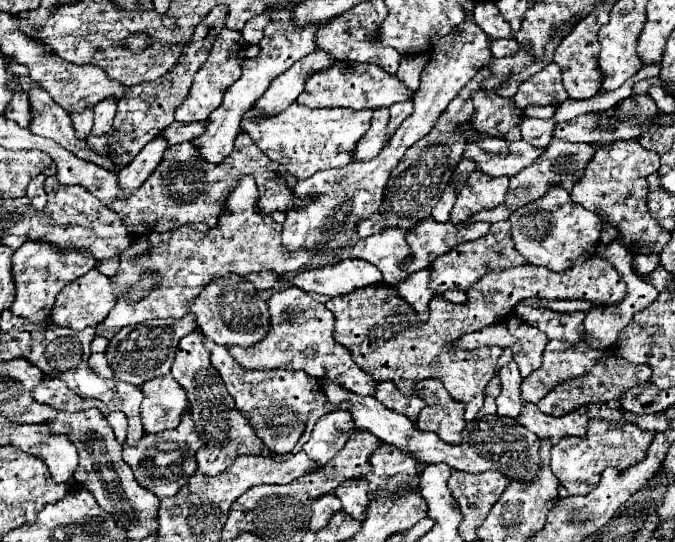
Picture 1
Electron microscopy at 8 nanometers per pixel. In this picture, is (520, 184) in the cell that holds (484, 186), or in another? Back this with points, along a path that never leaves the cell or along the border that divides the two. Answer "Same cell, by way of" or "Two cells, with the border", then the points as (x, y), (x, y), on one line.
Two cells, with the border (465, 221), (473, 213), (480, 212), (480, 210), (489, 210), (498, 206), (498, 204), (503, 204), (509, 188), (509, 177)

